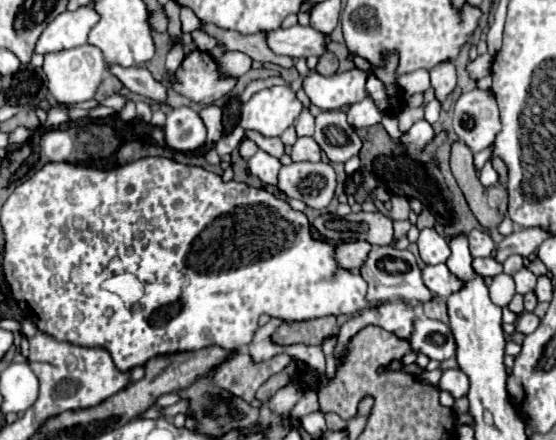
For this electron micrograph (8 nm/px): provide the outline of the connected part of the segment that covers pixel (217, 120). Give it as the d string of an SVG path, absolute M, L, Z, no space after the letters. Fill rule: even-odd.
M208 105L208 107L204 107L200 111L200 117L202 117L202 121L204 121L206 129L208 129L208 139L212 143L216 143L222 137L222 131L224 131L224 127L222 127L222 111L216 105Z

